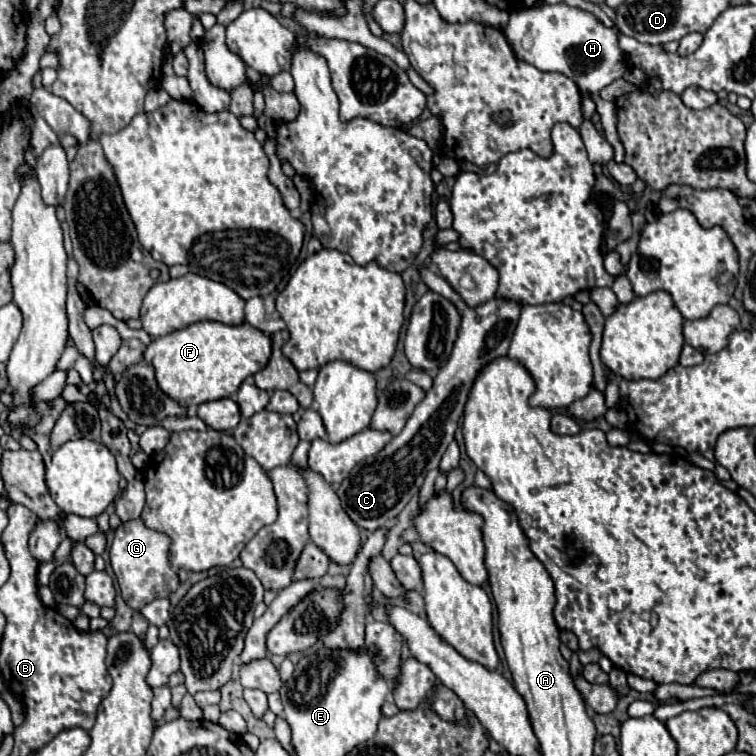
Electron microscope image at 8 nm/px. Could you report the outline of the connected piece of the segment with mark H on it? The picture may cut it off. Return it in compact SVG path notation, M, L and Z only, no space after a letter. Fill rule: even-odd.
M558 2L558 4L546 4L542 8L512 12L504 34L520 60L536 66L542 72L566 74L570 80L574 80L578 84L578 88L584 94L590 94L590 98L596 104L596 111L600 115L604 136L616 150L614 160L624 162L624 148L622 148L622 142L618 140L618 134L616 134L616 105L613 105L615 104L613 102L604 101L600 97L602 88L606 88L614 80L622 78L622 74L626 72L624 54L618 48L620 30L616 26L606 28L592 12L572 8L564 2ZM526 34L530 34L530 38L532 38L530 48L524 48L524 44L522 44Z

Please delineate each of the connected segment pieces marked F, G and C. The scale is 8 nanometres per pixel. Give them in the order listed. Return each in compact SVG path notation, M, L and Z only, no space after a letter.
M196 322L184 330L154 338L146 346L142 360L154 368L160 390L164 390L164 394L168 394L174 402L190 408L210 400L232 398L248 376L266 366L270 352L270 336L246 322L240 326Z
M140 518L116 528L114 542L110 546L110 564L120 584L122 598L130 608L142 610L148 602L156 598L168 598L178 588L178 574L168 564L168 548L170 538L146 528Z
M420 266L418 272L420 272L422 282L430 290L446 296L448 300L456 304L456 308L462 314L462 326L460 326L460 334L458 334L458 340L454 344L454 350L448 362L440 368L438 376L434 378L434 386L426 392L426 398L416 406L404 430L396 434L392 442L384 446L384 450L380 450L372 458L360 460L354 466L352 474L336 490L342 502L342 508L350 516L350 520L356 526L370 530L370 532L374 532L380 526L390 524L400 514L400 510L420 492L420 486L426 474L438 468L442 454L446 452L448 444L454 440L454 432L464 412L464 406L468 402L468 394L470 394L474 380L478 378L480 370L488 362L508 352L508 344L516 328L518 316L520 316L520 304L510 302L510 300L500 300L500 298L492 298L478 308L470 308L452 290L452 286L444 278L434 274L430 268Z

